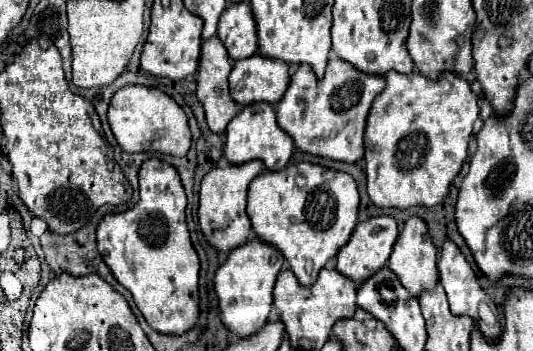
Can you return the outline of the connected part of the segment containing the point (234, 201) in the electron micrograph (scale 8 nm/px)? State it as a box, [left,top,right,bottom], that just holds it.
[199,160,263,252]

